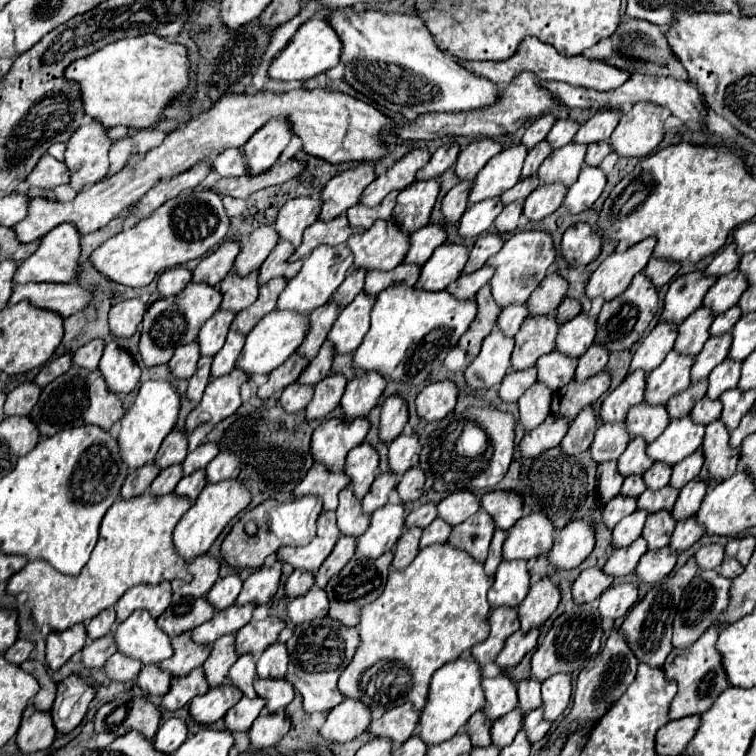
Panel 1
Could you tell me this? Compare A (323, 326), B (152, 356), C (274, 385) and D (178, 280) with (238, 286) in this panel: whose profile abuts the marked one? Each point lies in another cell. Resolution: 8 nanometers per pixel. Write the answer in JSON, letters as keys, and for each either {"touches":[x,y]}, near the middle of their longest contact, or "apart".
{"A":"apart","B":{"touches":[220,296]},"C":"apart","D":"apart"}

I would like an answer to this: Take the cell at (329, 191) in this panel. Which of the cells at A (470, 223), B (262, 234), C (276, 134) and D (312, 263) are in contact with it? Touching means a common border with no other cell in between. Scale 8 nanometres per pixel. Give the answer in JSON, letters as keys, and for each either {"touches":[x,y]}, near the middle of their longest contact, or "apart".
{"A":"apart","B":"apart","C":"apart","D":"apart"}

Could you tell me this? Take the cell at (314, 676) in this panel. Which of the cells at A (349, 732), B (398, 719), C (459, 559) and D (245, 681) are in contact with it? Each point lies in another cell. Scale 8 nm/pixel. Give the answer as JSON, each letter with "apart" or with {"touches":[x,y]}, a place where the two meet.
{"A":{"touches":[335,706]},"B":"apart","C":{"touches":[354,653]},"D":"apart"}

